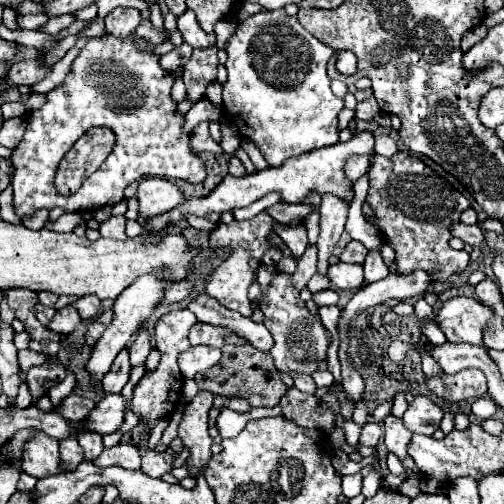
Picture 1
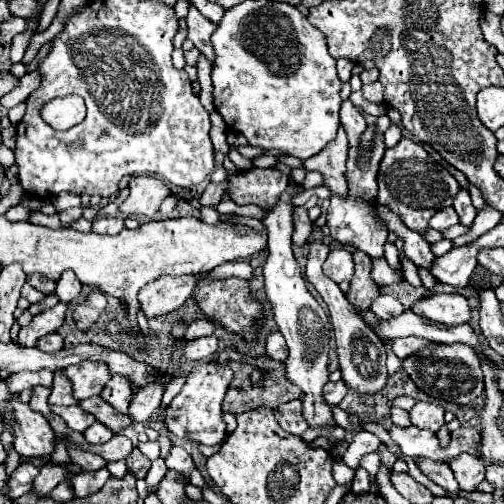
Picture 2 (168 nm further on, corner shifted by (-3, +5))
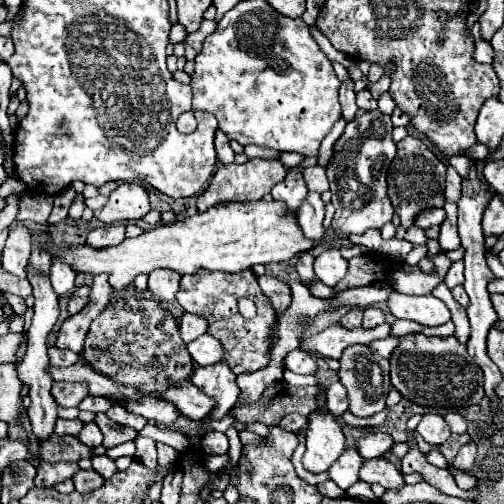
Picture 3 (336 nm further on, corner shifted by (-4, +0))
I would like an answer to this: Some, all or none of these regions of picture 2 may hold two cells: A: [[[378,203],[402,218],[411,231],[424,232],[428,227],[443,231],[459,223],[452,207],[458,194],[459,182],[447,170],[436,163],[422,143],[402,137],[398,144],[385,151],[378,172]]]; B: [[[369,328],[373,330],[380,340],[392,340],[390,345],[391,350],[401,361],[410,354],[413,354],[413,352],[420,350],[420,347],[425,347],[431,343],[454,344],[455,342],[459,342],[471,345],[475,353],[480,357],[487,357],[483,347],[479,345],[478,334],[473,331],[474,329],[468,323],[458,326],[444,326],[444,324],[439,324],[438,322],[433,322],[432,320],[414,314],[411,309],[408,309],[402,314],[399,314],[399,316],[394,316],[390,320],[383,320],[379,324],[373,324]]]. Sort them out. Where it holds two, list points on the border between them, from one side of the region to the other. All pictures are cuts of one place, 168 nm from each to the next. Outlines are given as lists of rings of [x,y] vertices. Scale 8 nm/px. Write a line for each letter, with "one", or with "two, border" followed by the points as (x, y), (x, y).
A: two, border (451, 206), (448, 205), (440, 208), (429, 219), (427, 223), (429, 226)
B: two, border (391, 339), (406, 335), (417, 335), (432, 342)

